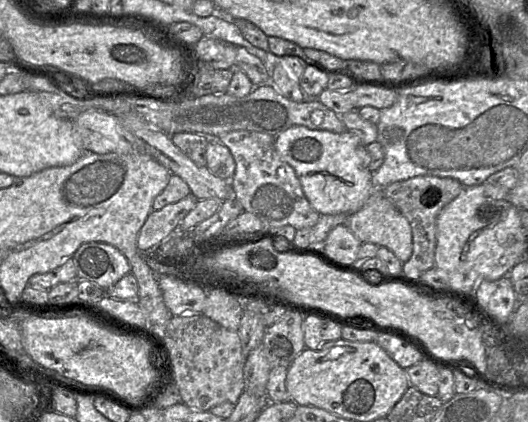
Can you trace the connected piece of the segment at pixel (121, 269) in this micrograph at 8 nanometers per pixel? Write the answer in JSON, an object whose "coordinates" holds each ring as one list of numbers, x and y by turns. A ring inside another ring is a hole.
{"coordinates":[[104,242,83,243,72,256,77,270,76,280,88,280,106,290,130,273,128,260,116,247]]}

